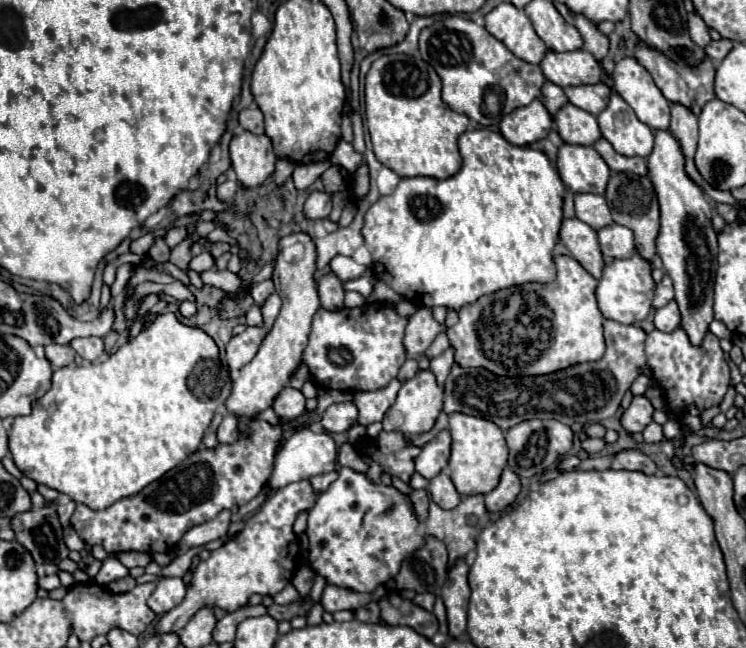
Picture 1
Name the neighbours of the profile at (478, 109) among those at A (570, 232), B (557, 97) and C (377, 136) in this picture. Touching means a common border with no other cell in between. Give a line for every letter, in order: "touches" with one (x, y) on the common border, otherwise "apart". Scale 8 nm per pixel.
A: apart
B: touches (540, 89)
C: touches (441, 87)

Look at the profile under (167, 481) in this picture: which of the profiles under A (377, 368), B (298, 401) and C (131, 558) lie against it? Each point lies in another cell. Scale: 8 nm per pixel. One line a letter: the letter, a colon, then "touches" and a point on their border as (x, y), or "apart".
A: touches (340, 390)
B: touches (293, 417)
C: touches (134, 551)

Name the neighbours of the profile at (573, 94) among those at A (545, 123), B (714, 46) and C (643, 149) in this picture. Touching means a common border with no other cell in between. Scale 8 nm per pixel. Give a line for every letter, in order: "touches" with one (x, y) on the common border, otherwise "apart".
A: apart
B: apart
C: touches (607, 103)

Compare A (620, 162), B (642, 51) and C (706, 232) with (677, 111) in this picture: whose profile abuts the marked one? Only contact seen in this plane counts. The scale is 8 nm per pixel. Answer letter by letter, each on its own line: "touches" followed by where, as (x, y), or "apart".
A: apart
B: touches (685, 105)
C: touches (684, 157)

